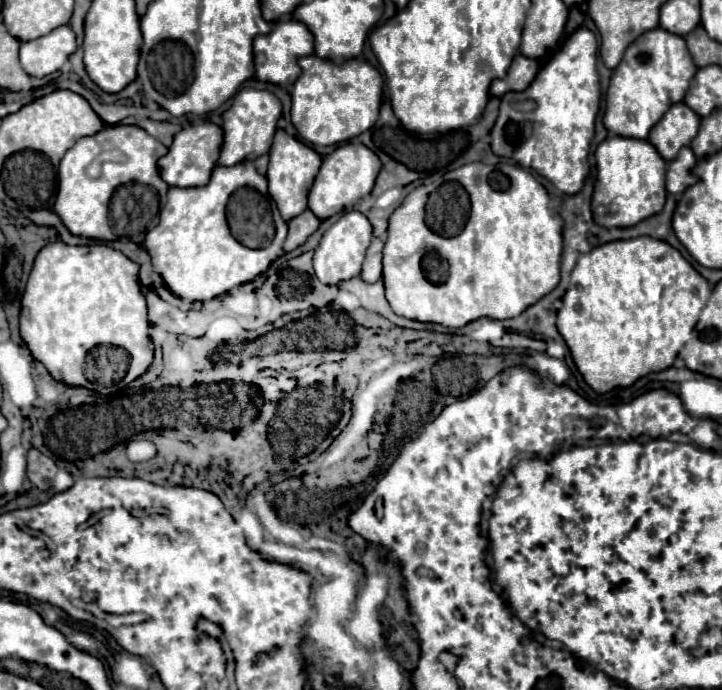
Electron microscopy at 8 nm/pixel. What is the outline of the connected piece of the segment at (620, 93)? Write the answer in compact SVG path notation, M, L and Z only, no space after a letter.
M652 29L638 37L624 53L620 65L614 69L608 93L604 127L620 137L646 139L650 129L662 119L670 105L680 103L696 73L696 65L680 35L664 29Z

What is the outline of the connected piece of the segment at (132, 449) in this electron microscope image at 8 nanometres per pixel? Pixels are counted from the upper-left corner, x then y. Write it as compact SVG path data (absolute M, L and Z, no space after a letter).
M130 441L126 445L126 453L128 453L128 459L130 461L136 461L136 463L142 463L142 461L148 461L156 455L156 447L152 441Z

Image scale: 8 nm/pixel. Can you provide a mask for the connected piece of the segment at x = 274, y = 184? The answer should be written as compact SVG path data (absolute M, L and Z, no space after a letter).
M284 129L276 131L272 149L269 151L266 177L268 177L268 193L276 201L278 211L282 213L284 221L294 219L296 215L300 215L306 209L306 197L308 197L308 191L312 187L312 181L314 181L318 169L320 169L320 155L314 149L310 149L302 141L294 139L292 135L288 135Z

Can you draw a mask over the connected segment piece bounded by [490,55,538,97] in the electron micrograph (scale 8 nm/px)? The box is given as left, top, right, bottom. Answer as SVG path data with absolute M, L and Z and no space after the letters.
M516 55L510 71L504 79L496 79L490 87L490 95L492 97L502 97L508 91L524 91L536 77L538 73L538 61L528 59L524 55Z

